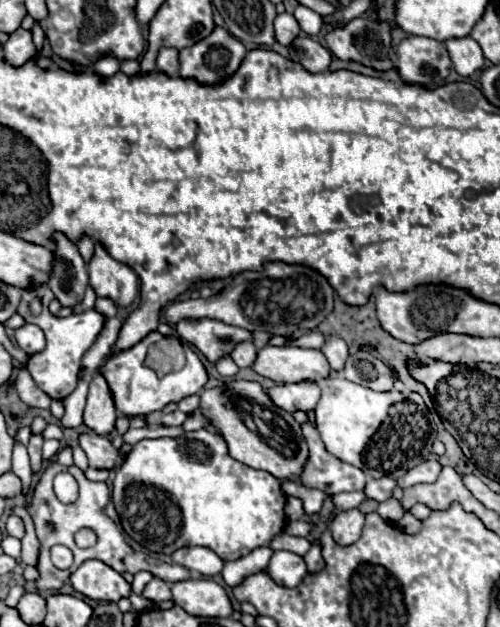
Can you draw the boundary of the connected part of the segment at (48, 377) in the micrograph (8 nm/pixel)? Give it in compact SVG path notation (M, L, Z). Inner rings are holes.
M47 283L31 285L29 289L23 289L23 297L21 297L21 303L17 307L17 313L25 321L33 321L35 325L39 325L43 329L43 333L47 337L47 347L41 353L37 353L37 355L33 355L29 359L27 369L29 369L29 373L35 379L39 389L43 389L51 399L59 399L61 401L69 393L73 393L73 389L77 387L77 373L79 373L79 367L81 367L81 357L85 355L85 351L93 345L93 341L101 333L101 329L105 325L105 317L95 309L89 309L85 313L75 313L75 315L69 315L69 317L55 317L49 311L49 301L45 301L45 293L51 293ZM35 295L43 297L43 311L37 317L33 317L29 313L29 307L27 307L31 297L35 297Z

